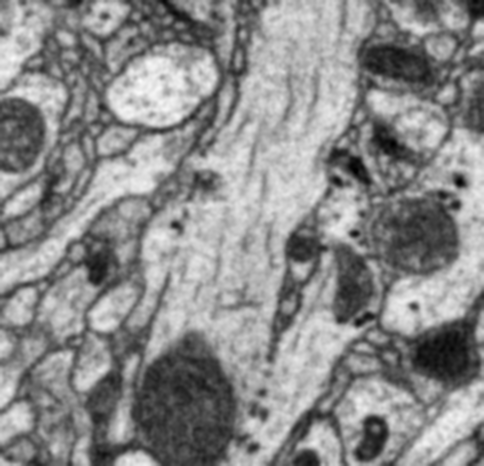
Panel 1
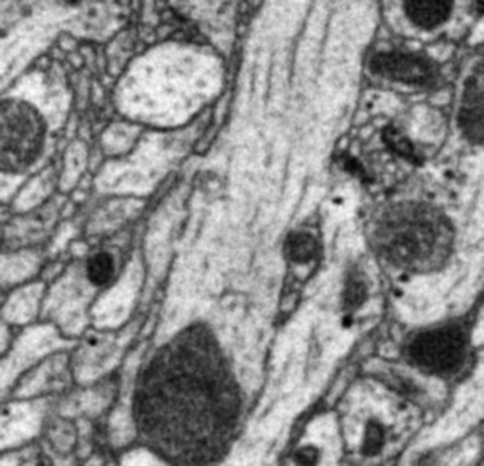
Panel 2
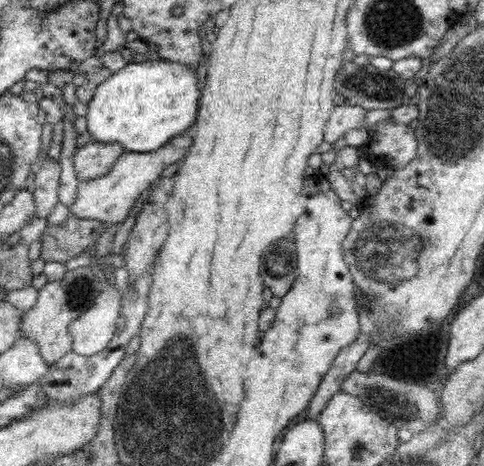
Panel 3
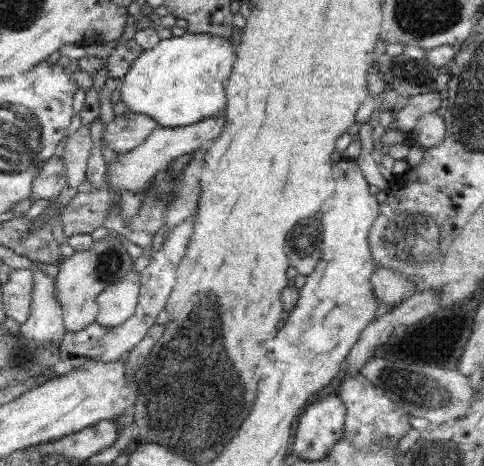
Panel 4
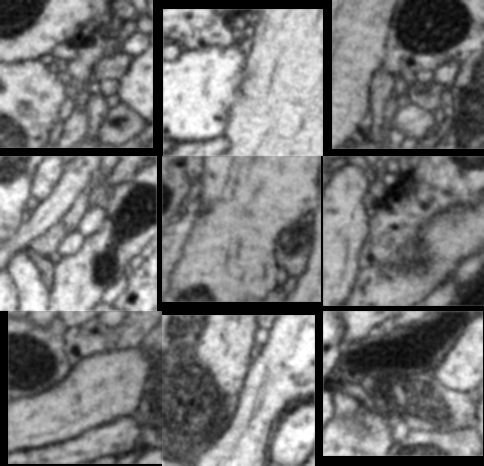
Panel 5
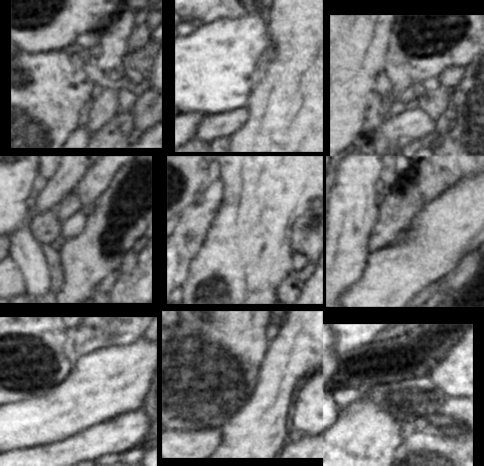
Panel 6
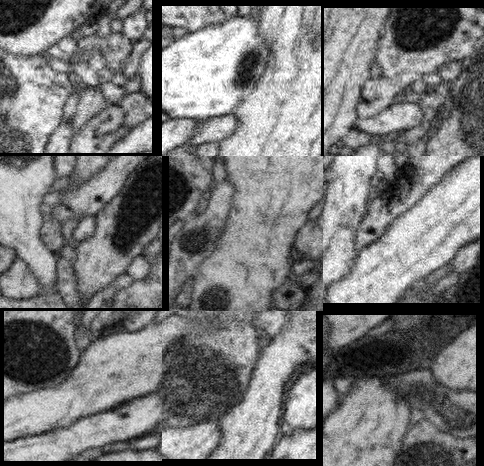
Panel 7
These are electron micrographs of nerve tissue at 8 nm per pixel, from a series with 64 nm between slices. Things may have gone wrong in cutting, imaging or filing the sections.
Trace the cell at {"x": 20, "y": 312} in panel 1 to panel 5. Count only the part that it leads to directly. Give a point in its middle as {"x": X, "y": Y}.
{"x": 1, "y": 299}

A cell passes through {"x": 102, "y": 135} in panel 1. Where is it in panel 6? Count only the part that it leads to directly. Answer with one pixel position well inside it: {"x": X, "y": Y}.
{"x": 149, "y": 108}

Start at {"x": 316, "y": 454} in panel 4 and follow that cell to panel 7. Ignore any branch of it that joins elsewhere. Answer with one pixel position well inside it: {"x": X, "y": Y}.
{"x": 309, "y": 395}

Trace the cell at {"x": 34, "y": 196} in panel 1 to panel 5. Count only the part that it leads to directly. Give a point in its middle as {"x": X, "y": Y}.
{"x": 49, "y": 171}

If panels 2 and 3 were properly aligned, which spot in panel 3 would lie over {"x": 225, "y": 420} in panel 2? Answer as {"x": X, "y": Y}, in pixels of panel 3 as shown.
{"x": 206, "y": 442}

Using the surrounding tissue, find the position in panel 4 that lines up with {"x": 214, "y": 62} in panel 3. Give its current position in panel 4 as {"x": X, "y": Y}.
{"x": 247, "y": 41}

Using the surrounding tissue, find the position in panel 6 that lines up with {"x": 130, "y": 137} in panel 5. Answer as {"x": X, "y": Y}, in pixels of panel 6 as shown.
{"x": 156, "y": 126}

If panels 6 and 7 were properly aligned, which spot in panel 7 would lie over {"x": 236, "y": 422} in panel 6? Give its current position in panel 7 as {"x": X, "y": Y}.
{"x": 229, "y": 422}

